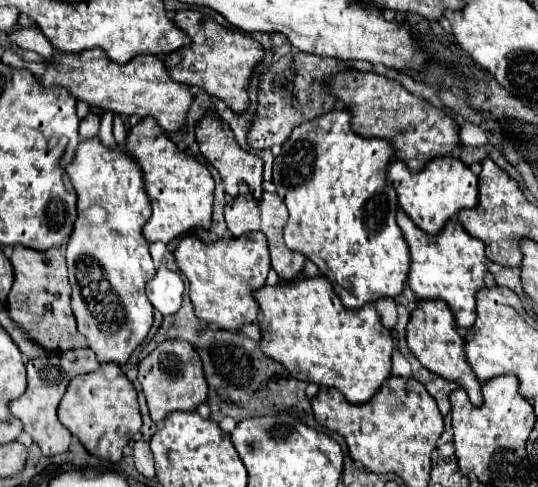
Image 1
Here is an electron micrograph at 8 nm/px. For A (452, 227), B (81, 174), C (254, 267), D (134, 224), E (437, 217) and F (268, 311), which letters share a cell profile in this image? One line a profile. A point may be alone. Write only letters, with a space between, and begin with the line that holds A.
A
B D
C
E
F

